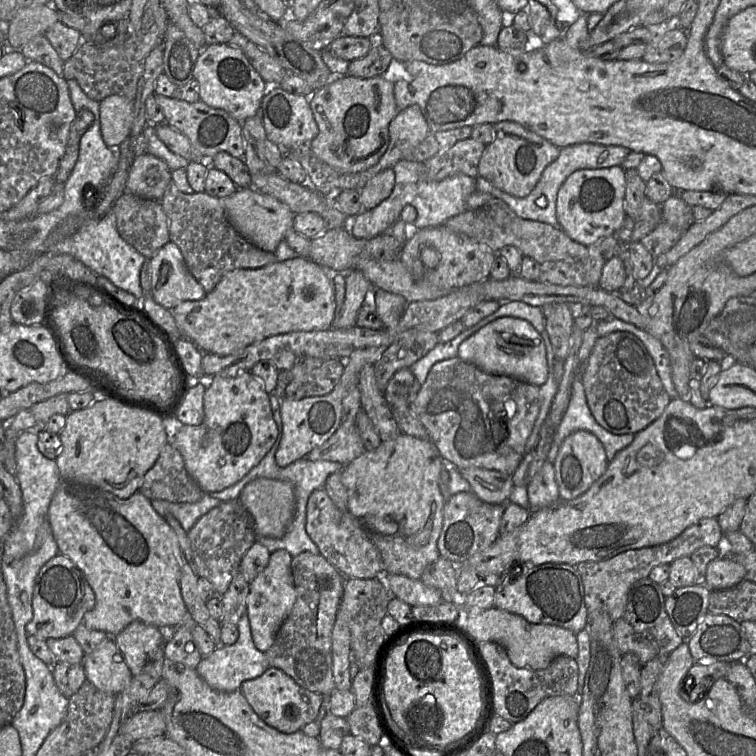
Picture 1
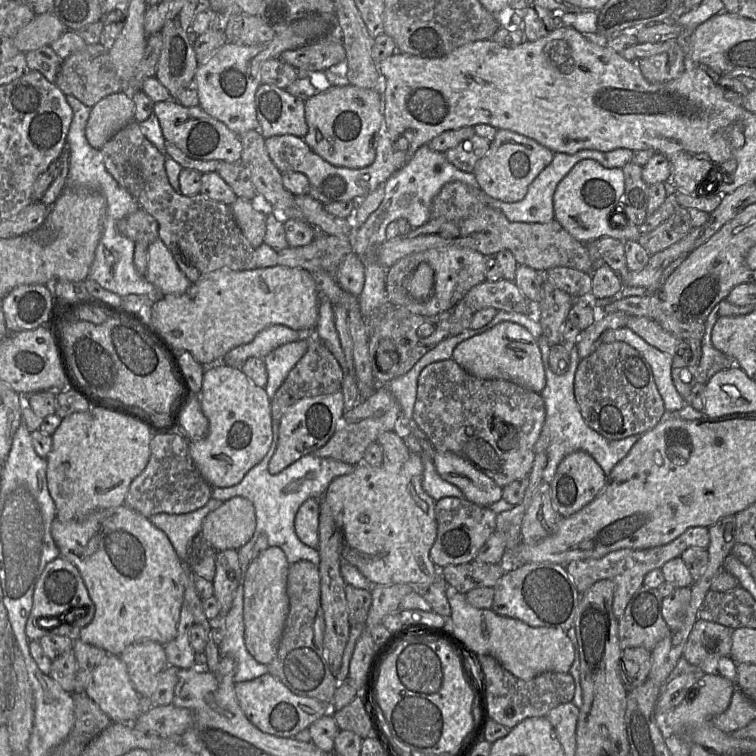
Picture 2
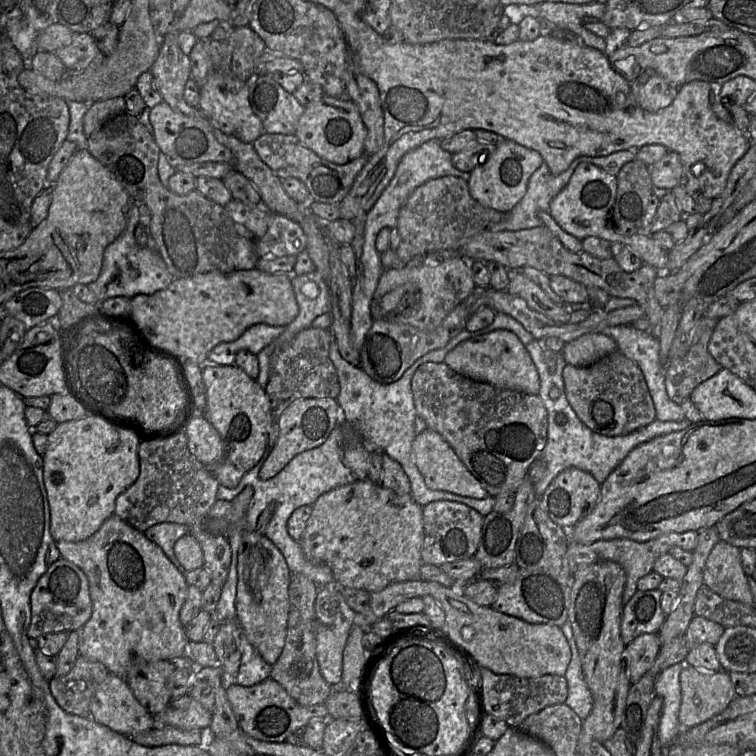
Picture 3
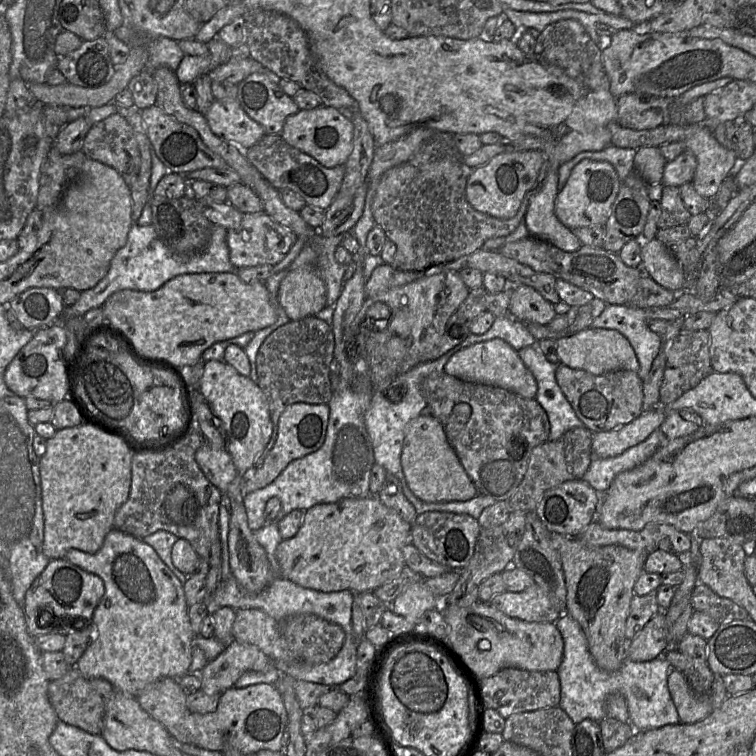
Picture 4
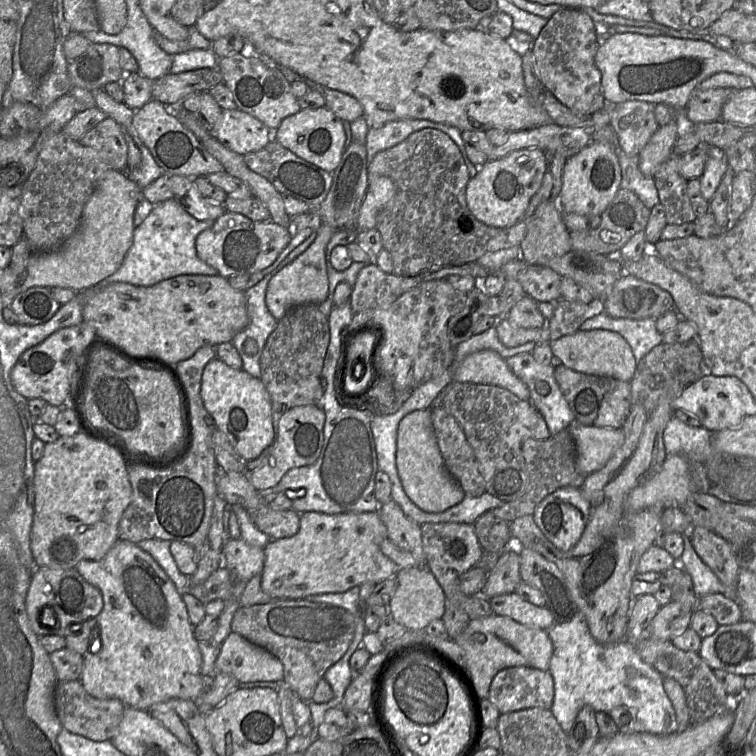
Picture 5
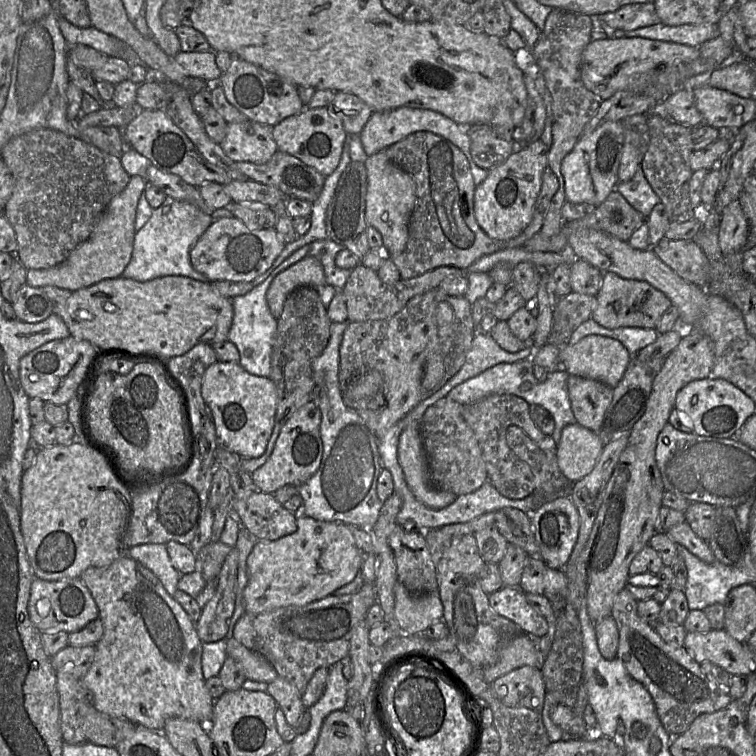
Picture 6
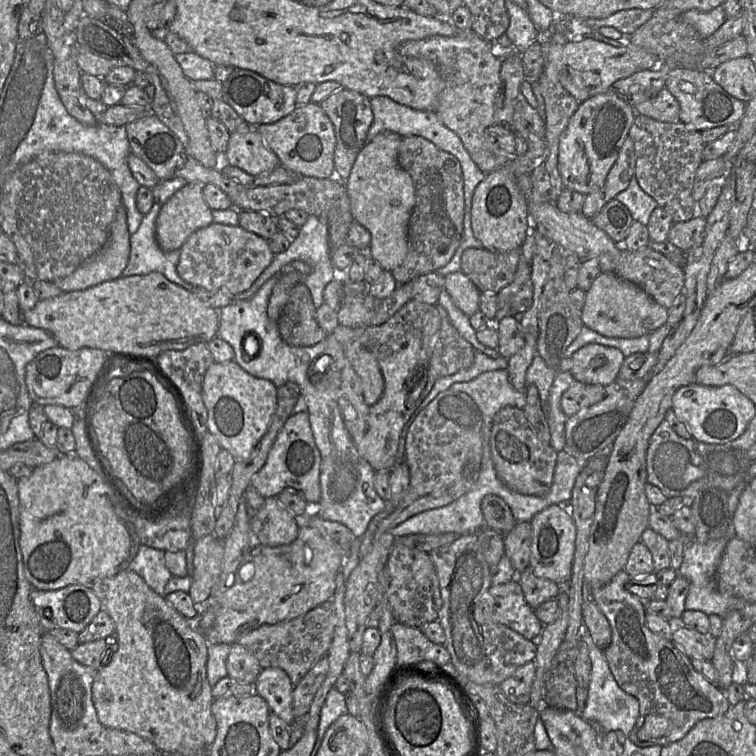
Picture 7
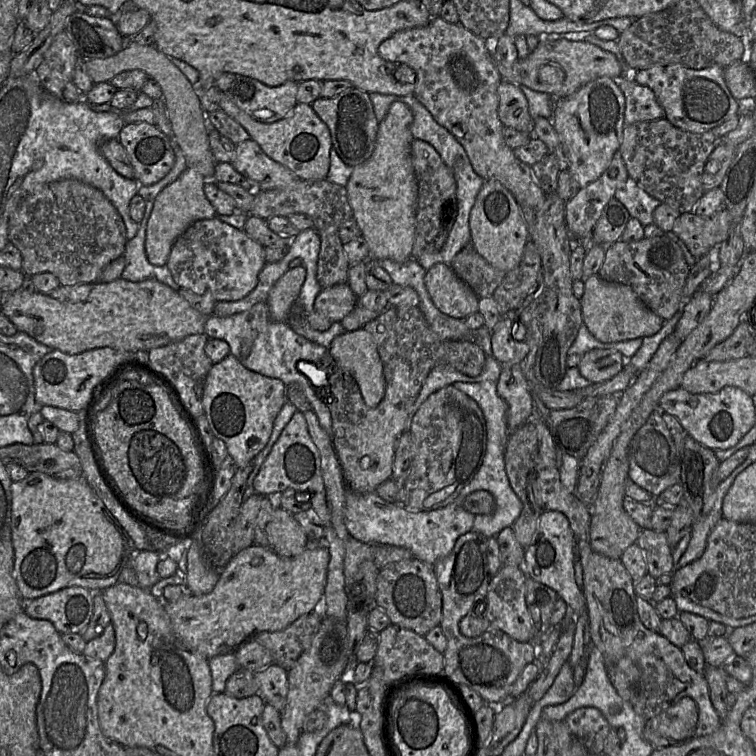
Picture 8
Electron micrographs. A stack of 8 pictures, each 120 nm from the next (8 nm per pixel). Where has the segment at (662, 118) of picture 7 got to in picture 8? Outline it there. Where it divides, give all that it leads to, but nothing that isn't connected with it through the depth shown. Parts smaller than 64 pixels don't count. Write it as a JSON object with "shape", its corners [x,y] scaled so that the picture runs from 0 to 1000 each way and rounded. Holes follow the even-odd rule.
{"shape":[[[836,103],[820,104],[817,110],[827,130],[827,167],[880,156],[878,144],[858,115],[841,110]]]}

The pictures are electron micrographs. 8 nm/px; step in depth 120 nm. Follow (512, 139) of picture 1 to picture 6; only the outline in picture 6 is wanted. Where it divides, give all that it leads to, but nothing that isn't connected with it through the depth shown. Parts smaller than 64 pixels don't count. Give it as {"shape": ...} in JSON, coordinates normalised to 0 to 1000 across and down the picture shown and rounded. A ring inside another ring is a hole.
{"shape":[[[709,185],[683,197],[665,216],[646,225],[640,239],[628,247],[626,279],[631,296],[649,316],[673,317],[685,312],[700,296],[704,276],[724,221],[725,196]]]}

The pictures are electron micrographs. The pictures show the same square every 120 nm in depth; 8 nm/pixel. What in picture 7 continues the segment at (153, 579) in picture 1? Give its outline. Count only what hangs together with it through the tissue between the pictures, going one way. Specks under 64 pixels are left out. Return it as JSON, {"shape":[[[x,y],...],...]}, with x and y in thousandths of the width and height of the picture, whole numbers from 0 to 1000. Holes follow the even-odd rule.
{"shape":[[[169,751],[161,753],[151,762],[130,766],[119,775],[127,790],[131,792],[134,804],[144,812],[151,824],[151,839],[155,848],[153,860],[148,864],[142,877],[124,890],[122,903],[122,929],[124,931],[130,952],[135,960],[139,963],[159,964],[177,970],[201,981],[209,992],[218,999],[254,999],[275,993],[287,970],[287,955],[279,940],[283,922],[280,918],[280,909],[276,905],[272,890],[275,849],[271,841],[259,829],[257,821],[249,820],[238,810],[230,806],[230,803],[221,796],[218,788],[210,787],[201,780],[185,761]]]}

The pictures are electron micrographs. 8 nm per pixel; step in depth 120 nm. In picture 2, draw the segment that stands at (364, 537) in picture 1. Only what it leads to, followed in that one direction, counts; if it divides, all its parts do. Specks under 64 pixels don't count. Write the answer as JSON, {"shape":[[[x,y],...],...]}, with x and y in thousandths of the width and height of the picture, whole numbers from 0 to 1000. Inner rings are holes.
{"shape":[[[406,660],[394,673],[389,687],[393,710],[403,721],[419,726],[422,722],[423,661]]]}

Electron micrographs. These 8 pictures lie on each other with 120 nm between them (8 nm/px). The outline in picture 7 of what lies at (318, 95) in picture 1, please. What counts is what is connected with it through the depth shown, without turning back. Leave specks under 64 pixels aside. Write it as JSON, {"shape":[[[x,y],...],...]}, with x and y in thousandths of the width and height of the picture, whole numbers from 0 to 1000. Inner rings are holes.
{"shape":[[[422,138],[393,139],[386,149],[357,164],[339,167],[352,193],[365,204],[370,218],[393,233],[435,235],[442,228],[444,181],[438,159]]]}

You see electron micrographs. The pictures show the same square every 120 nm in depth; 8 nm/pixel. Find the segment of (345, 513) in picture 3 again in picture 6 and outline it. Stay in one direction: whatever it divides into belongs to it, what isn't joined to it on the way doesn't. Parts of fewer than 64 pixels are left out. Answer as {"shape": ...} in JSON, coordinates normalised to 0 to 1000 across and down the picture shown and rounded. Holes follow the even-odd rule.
{"shape":[[[393,684],[393,701],[362,716],[344,714],[327,738],[328,771],[321,782],[324,811],[344,812],[373,803],[426,794],[466,770],[483,731],[470,720],[459,693]]]}

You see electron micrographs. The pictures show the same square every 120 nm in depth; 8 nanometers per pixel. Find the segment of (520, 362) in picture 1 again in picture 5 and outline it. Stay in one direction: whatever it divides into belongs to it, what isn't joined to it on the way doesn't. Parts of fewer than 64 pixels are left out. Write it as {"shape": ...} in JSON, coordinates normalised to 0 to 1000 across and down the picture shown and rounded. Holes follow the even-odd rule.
{"shape":[[[652,463],[619,470],[603,487],[599,504],[661,511],[689,529],[701,529],[697,509],[676,491],[669,475]]]}

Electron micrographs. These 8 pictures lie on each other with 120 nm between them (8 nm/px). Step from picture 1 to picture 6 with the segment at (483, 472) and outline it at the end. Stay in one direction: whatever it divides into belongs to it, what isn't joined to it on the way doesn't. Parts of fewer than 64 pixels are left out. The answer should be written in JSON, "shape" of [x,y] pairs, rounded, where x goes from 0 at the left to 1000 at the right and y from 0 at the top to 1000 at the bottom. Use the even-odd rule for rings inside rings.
{"shape":[[[544,558],[526,582],[525,608],[549,659],[566,672],[581,675],[598,667],[604,655],[574,644],[567,634],[554,558]]]}

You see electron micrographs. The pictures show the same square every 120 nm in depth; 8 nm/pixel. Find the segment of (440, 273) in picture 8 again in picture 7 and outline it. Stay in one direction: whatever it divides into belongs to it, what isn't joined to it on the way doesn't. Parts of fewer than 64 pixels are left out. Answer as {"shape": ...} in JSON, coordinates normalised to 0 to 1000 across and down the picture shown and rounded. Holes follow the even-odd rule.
{"shape":[[[601,360],[587,365],[589,385],[599,401],[619,419],[623,419],[635,406],[635,385],[627,374],[611,360]]]}

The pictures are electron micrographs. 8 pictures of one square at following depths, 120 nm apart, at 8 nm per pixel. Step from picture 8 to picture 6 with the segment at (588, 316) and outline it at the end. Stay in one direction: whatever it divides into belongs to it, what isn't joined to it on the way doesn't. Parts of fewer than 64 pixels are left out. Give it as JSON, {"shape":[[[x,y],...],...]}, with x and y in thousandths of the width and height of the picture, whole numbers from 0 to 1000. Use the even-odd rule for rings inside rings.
{"shape":[[[799,360],[794,382],[787,392],[790,402],[782,421],[792,430],[813,435],[820,433],[868,434],[878,413],[889,403],[874,385],[853,372],[824,369],[811,360]]]}

